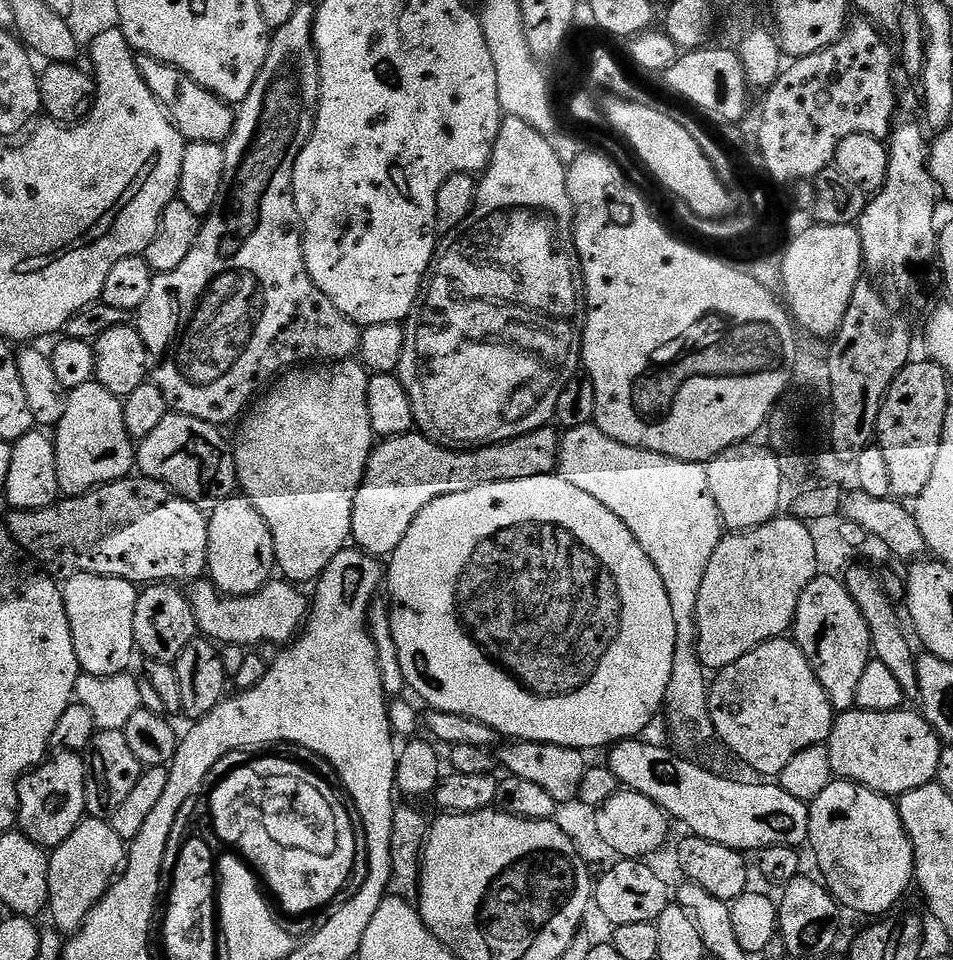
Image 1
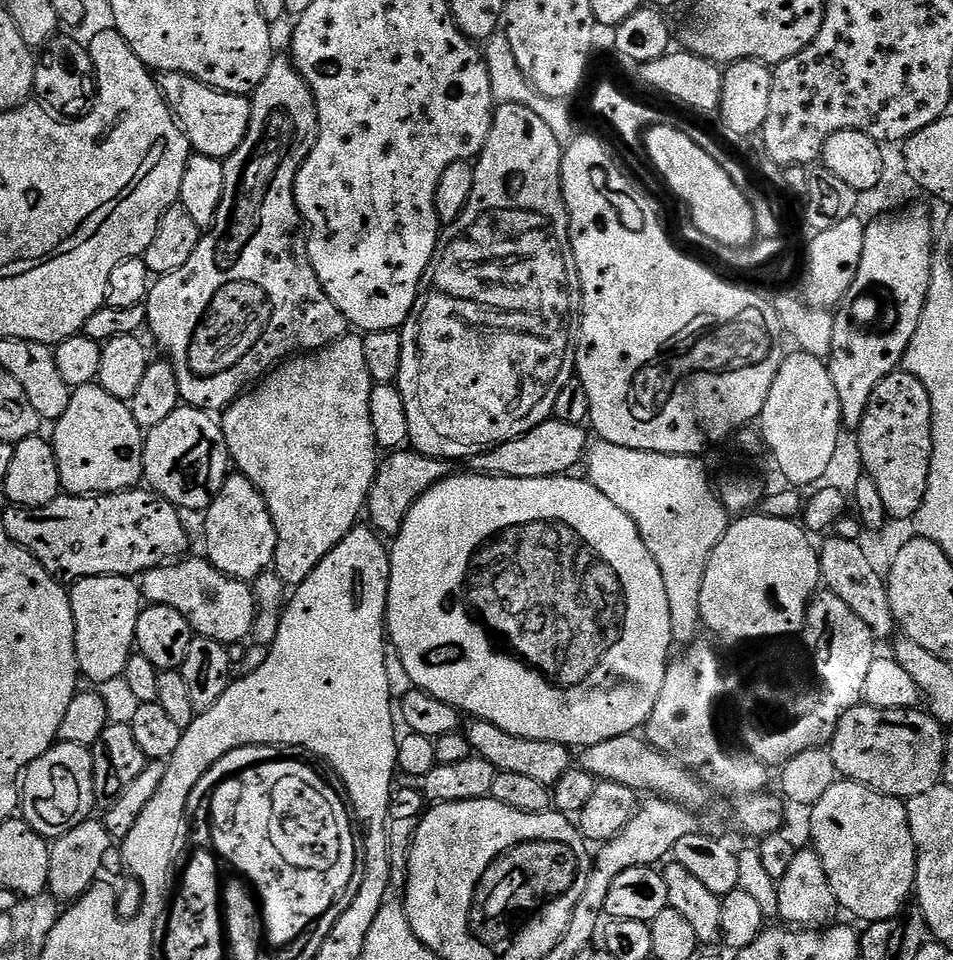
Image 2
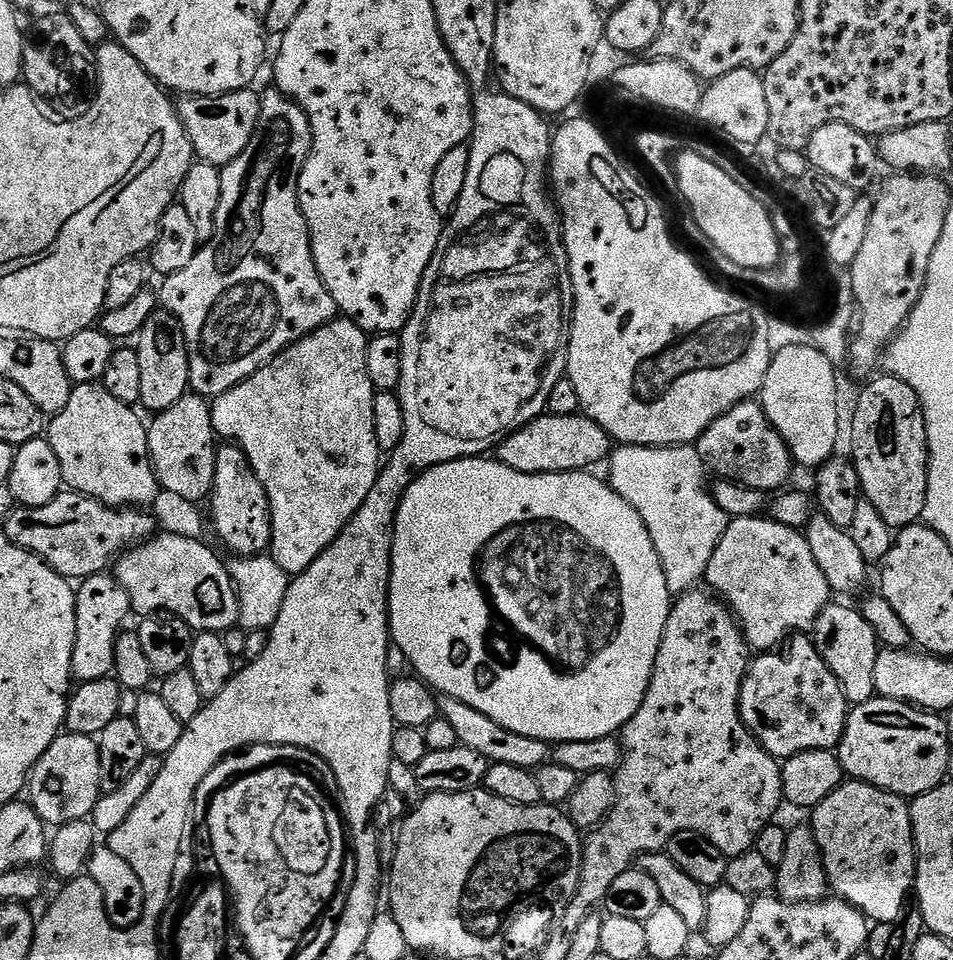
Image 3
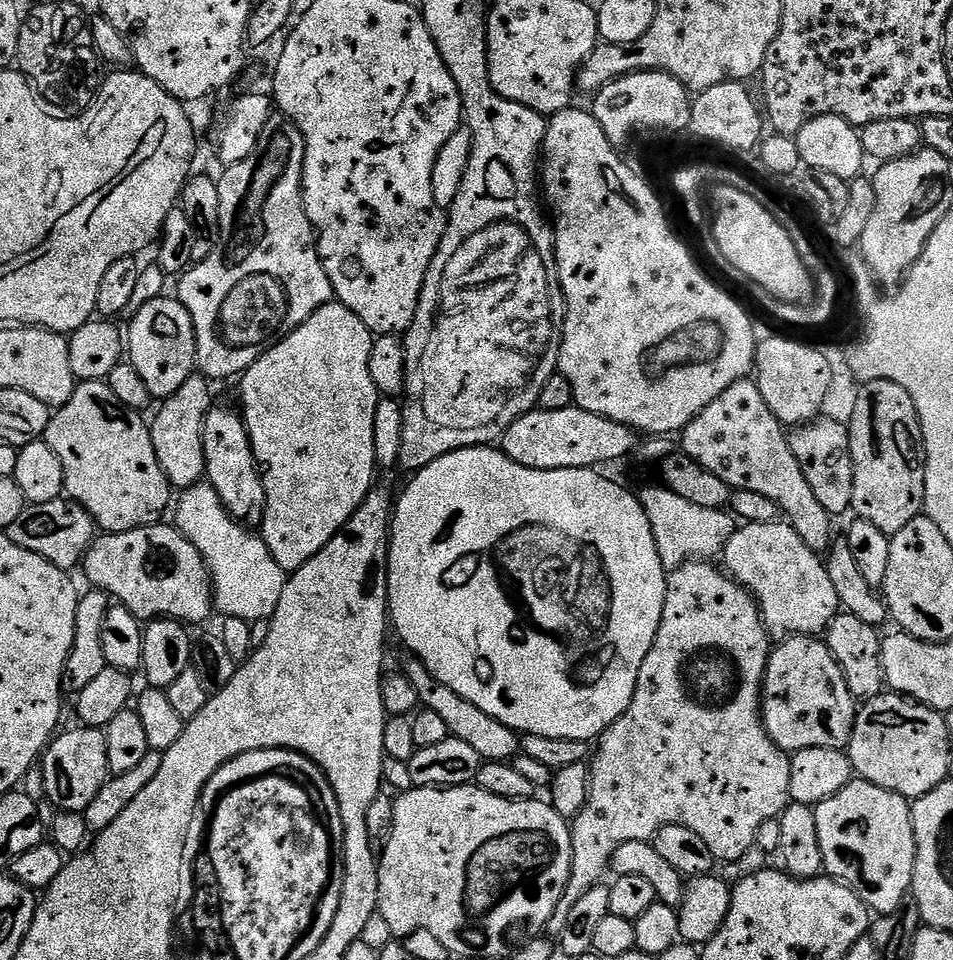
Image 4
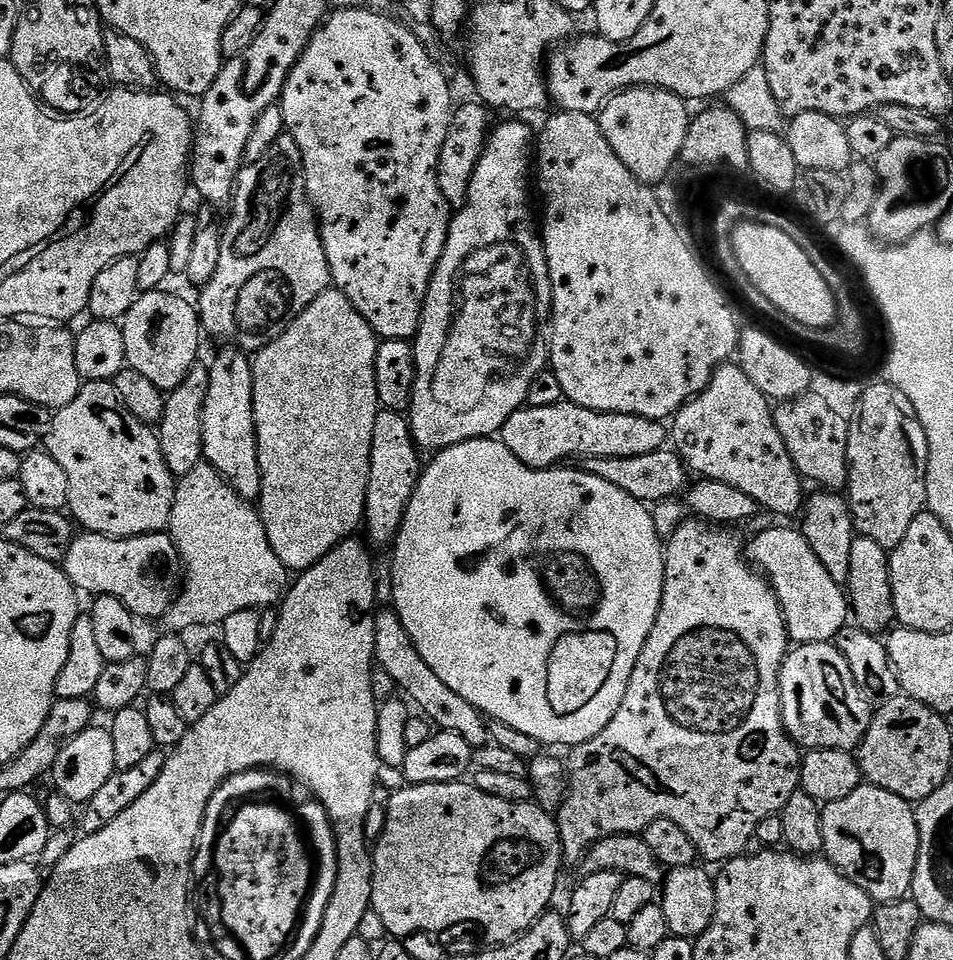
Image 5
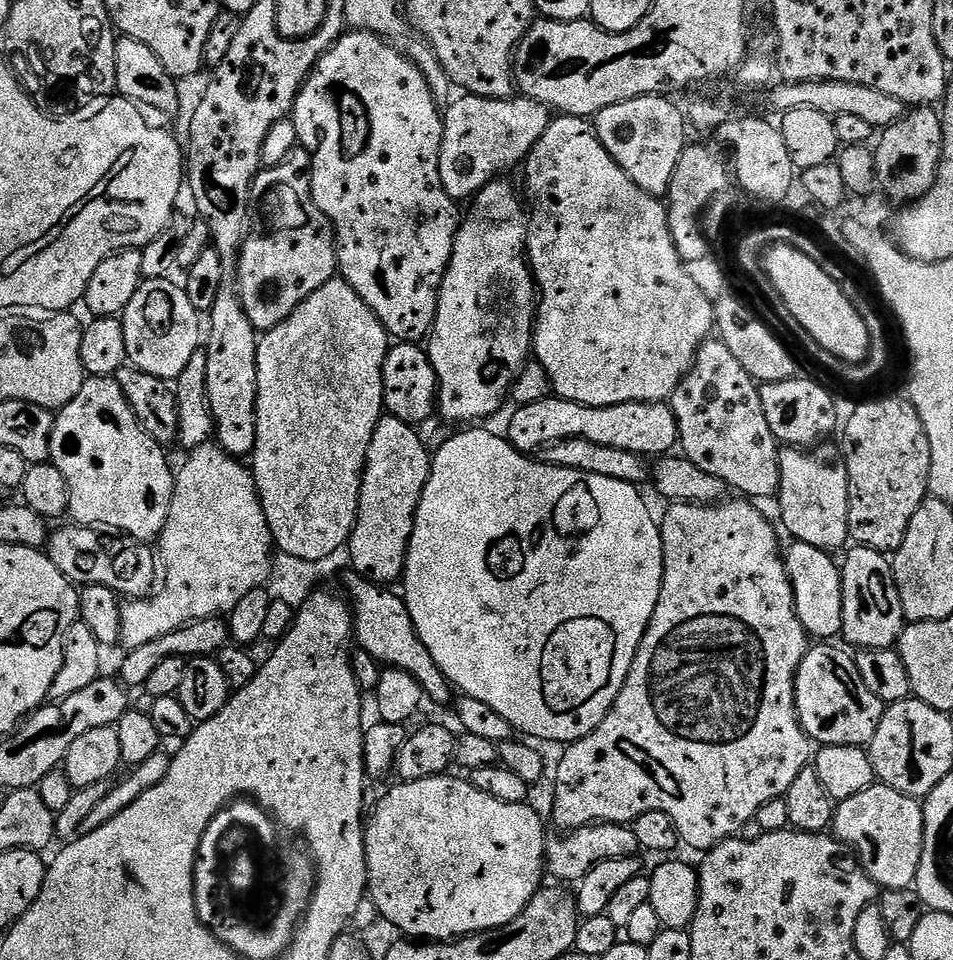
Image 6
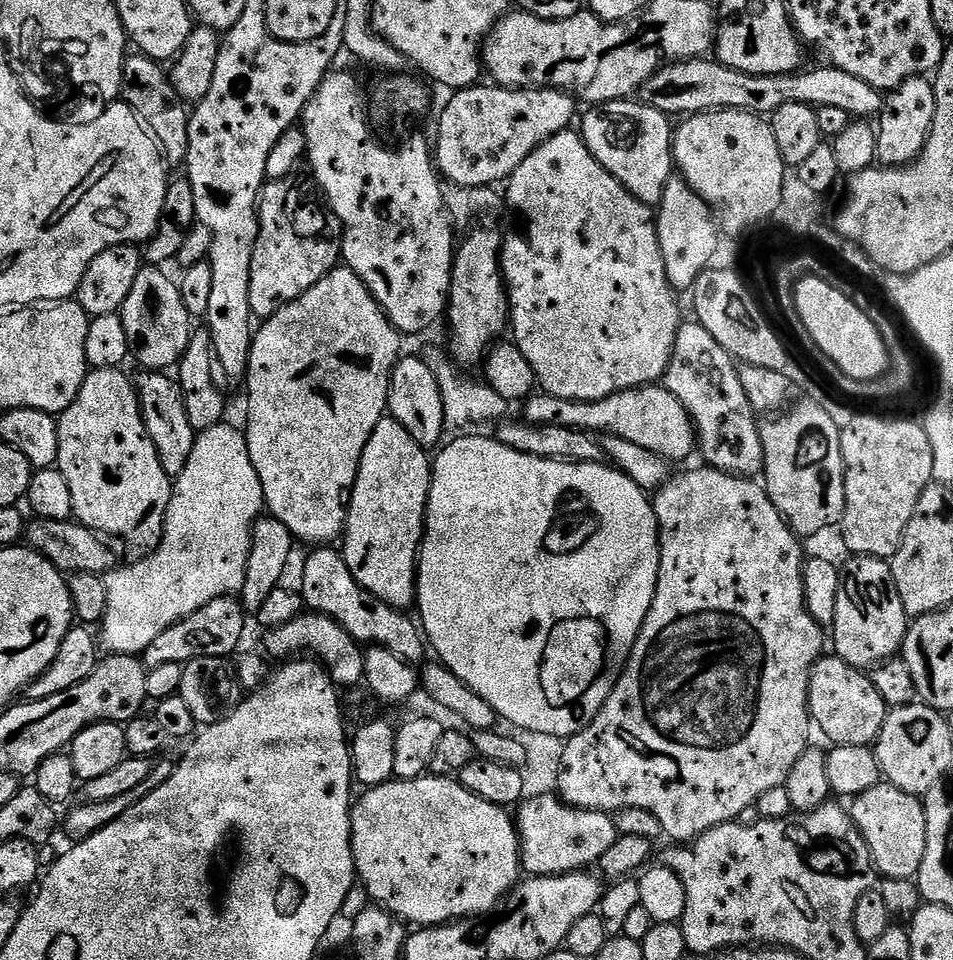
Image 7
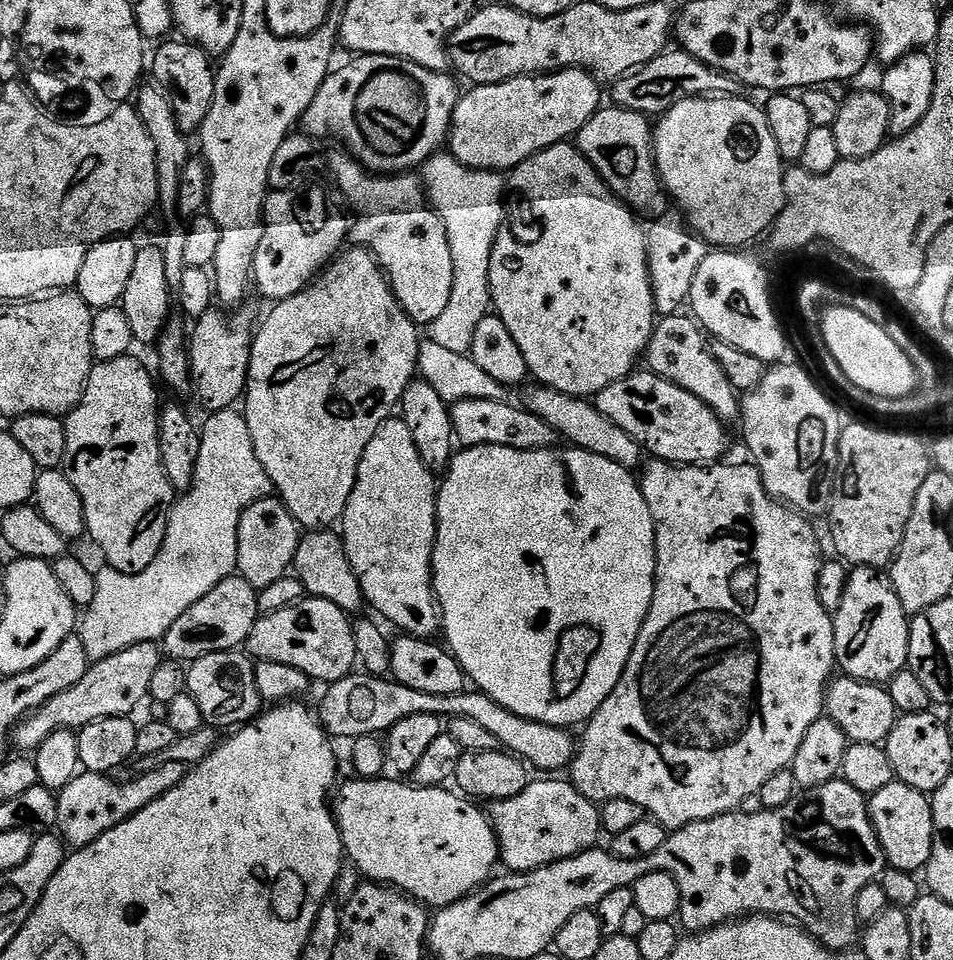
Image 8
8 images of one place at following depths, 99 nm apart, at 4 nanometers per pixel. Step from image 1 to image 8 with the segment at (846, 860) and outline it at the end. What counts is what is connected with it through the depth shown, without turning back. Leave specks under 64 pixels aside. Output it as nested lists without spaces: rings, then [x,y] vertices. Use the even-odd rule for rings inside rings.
[[[893,779],[890,786],[882,786],[882,790],[870,797],[868,813],[878,834],[885,861],[891,867],[913,874],[919,873],[919,868],[920,871],[927,869],[936,833],[929,793],[919,792],[914,790],[914,786],[906,786],[900,780]]]

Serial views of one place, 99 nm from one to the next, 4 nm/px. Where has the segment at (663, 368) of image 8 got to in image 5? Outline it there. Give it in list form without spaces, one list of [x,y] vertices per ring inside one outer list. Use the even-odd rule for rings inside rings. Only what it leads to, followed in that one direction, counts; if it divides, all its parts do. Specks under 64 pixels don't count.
[[[739,363],[721,364],[706,388],[671,417],[670,444],[697,477],[735,486],[750,494],[761,509],[799,517],[806,503],[806,484],[778,434],[773,411],[768,397],[750,382]]]

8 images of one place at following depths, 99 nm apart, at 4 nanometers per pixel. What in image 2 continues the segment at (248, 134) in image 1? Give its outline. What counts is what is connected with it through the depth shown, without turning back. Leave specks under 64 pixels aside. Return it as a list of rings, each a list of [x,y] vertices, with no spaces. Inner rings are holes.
[[[277,55],[272,61],[270,70],[266,70],[266,78],[262,78],[262,82],[256,87],[255,92],[251,93],[250,99],[252,113],[250,114],[250,126],[246,130],[246,138],[242,142],[242,146],[238,146],[238,150],[234,150],[234,154],[224,161],[226,186],[222,190],[222,202],[218,206],[215,222],[201,235],[198,250],[194,250],[194,254],[190,254],[186,266],[181,266],[180,269],[167,272],[165,276],[159,277],[149,288],[146,301],[148,309],[147,331],[152,331],[153,338],[160,343],[161,350],[165,352],[161,353],[171,364],[174,374],[178,378],[181,401],[187,407],[201,408],[203,412],[213,414],[223,413],[225,408],[244,395],[249,386],[255,385],[281,362],[300,353],[307,354],[325,348],[326,345],[333,344],[335,340],[345,336],[350,328],[342,310],[338,310],[338,306],[334,306],[334,302],[330,302],[326,290],[322,290],[322,286],[318,282],[318,274],[314,274],[314,266],[308,257],[308,238],[302,227],[301,214],[296,209],[296,175],[300,167],[306,162],[320,129],[316,113],[316,99],[312,93],[312,88],[302,78],[302,74],[287,55]]]

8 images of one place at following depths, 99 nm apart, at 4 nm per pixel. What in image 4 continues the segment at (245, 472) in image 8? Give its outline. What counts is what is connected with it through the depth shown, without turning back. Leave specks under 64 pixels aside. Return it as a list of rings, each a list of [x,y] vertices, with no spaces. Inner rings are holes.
[[[201,482],[183,489],[175,501],[174,512],[175,508],[175,528],[194,545],[198,554],[202,554],[208,572],[212,575],[212,595],[215,611],[217,613],[221,612],[221,617],[224,618],[232,617],[249,622],[253,620],[271,620],[274,610],[278,610],[278,602],[282,598],[286,573],[282,570],[282,566],[278,566],[278,562],[274,562],[274,554],[270,554],[263,535],[257,534],[253,529],[245,528],[243,524],[239,524],[228,513],[226,506],[222,504],[222,498],[218,498],[214,486],[207,482]]]

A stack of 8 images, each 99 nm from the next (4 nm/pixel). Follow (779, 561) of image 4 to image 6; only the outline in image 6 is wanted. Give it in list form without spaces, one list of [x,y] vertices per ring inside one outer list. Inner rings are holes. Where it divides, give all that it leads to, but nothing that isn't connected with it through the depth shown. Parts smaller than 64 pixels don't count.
[[[799,542],[789,543],[783,553],[784,568],[792,584],[794,606],[798,618],[809,637],[820,642],[828,642],[842,633],[842,582],[840,581],[841,565],[831,560],[823,548],[815,548]]]

